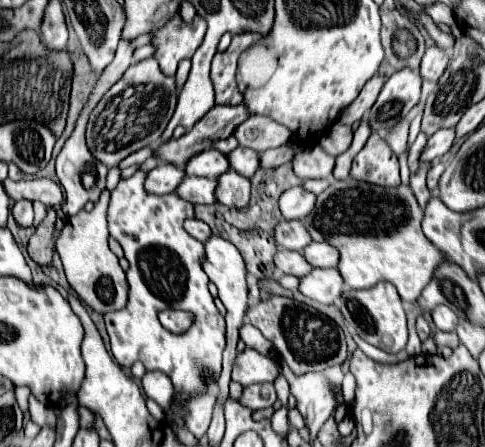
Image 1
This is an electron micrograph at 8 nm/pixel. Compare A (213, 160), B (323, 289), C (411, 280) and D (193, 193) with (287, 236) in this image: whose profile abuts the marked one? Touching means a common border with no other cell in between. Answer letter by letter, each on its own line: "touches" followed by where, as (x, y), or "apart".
A: apart
B: apart
C: touches (307, 231)
D: apart

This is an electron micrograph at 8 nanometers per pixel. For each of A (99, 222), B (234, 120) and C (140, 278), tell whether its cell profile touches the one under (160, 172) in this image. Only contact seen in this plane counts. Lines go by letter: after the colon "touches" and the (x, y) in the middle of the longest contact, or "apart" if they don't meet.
A: apart
B: touches (171, 163)
C: touches (154, 193)

